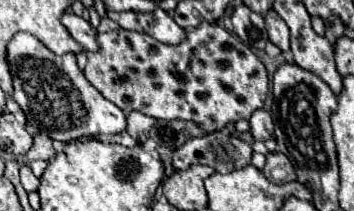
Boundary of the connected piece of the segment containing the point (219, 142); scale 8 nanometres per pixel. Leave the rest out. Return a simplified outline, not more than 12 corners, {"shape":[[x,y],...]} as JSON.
{"shape":[[230,132],[192,138],[174,168],[212,166],[220,174],[250,166],[252,146]]}

